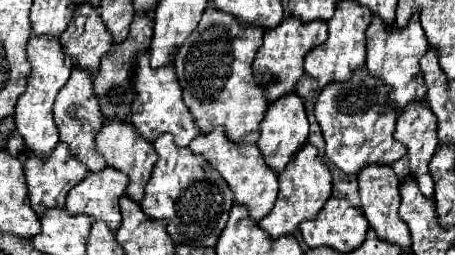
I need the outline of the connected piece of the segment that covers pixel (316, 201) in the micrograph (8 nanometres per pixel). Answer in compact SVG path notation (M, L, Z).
M307 143L303 149L299 149L299 153L295 153L295 157L291 157L287 167L279 173L279 197L275 201L275 207L259 221L259 227L275 239L287 233L295 233L301 221L313 219L323 209L327 199L331 197L331 187L331 171L319 159L319 151L311 143Z

